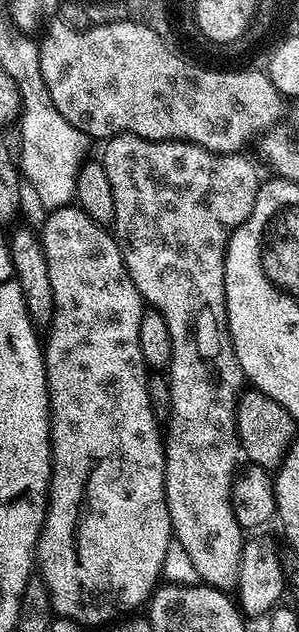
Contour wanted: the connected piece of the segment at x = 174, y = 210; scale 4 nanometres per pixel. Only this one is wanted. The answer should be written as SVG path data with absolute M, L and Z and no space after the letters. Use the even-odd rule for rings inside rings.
M120 133L117 137L107 138L103 142L102 160L106 167L106 175L110 179L110 187L114 191L114 219L111 228L120 245L124 262L128 268L134 287L138 287L140 296L151 308L157 309L166 319L166 327L170 327L172 340L172 363L170 366L170 384L173 395L172 417L166 422L164 442L164 490L166 503L170 511L170 523L174 539L186 547L186 553L194 562L203 584L223 591L235 590L238 579L238 563L242 559L242 547L246 540L245 530L240 528L238 519L234 519L232 506L232 482L238 472L236 464L242 461L240 440L236 430L236 400L246 385L242 367L238 363L238 355L234 351L232 336L228 330L228 304L224 290L224 257L228 253L230 231L247 219L250 211L254 211L254 203L258 199L258 191L262 184L262 176L252 161L247 161L240 153L215 153L195 145L189 141L151 141L133 133Z

